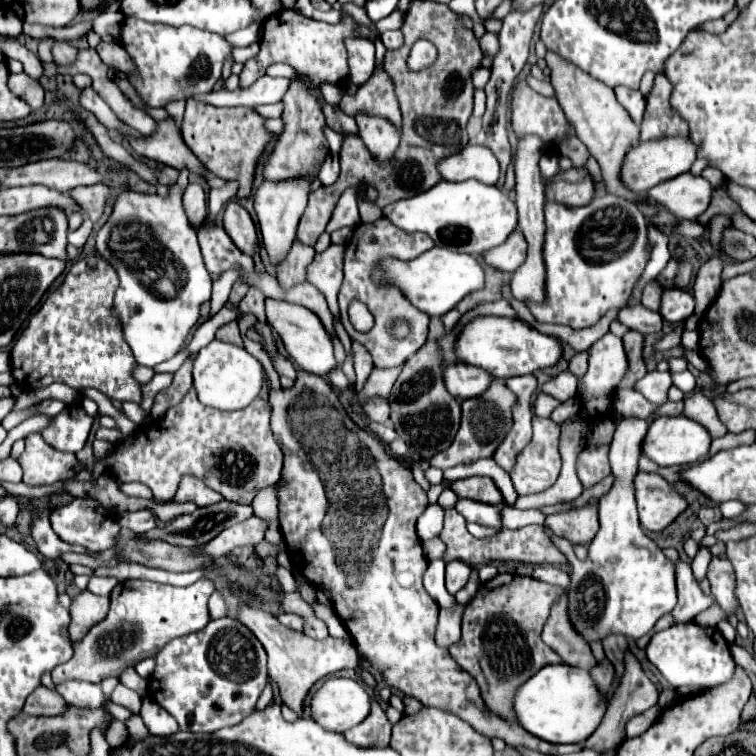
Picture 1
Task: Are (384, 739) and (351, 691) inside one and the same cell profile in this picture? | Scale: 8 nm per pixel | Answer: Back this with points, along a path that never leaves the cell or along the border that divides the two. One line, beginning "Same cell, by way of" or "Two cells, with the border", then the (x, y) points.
Two cells, with the border (344, 735), (344, 732), (347, 732), (350, 728), (355, 728), (368, 718), (374, 697)

